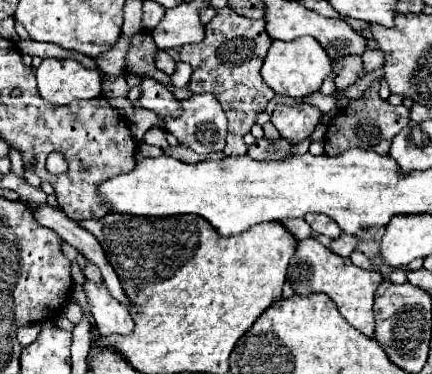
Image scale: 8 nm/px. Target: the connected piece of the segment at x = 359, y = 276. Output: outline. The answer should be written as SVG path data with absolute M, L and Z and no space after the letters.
M316 238L300 240L296 246L296 252L288 266L288 280L296 294L310 294L310 292L324 292L332 298L340 314L362 334L372 336L374 334L374 292L382 282L382 276L378 272L362 270L350 262L350 258L340 258L334 252L330 252L326 246L322 246Z

